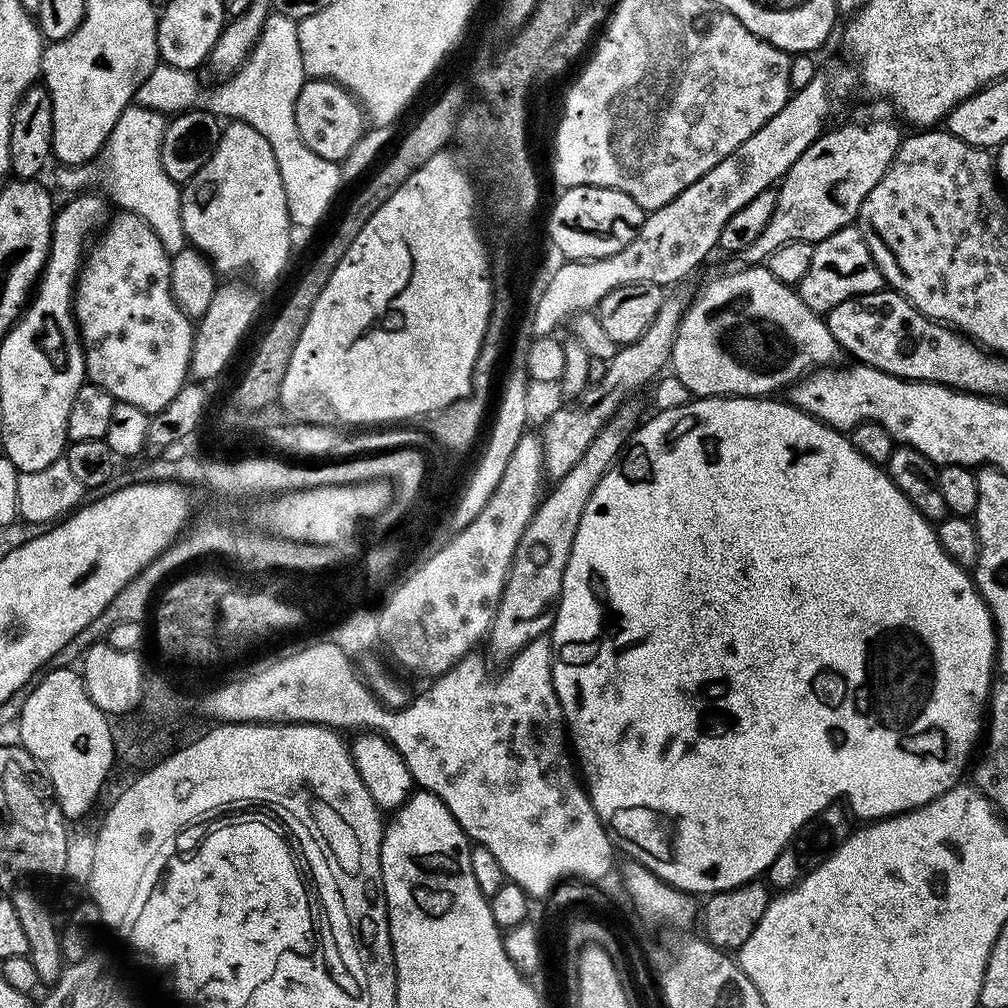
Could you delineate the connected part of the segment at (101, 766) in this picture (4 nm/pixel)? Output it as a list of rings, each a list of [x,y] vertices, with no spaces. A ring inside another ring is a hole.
[[[72,666],[45,671],[35,681],[32,693],[20,712],[19,743],[46,773],[54,803],[69,821],[86,815],[95,806],[112,772],[112,763],[116,757],[118,760],[116,740],[108,720],[106,713],[94,706],[83,675]]]

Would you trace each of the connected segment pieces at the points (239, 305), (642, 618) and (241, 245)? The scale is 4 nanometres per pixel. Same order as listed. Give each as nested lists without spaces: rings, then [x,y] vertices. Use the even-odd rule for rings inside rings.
[[[221,283],[216,289],[206,314],[199,317],[198,327],[192,337],[192,362],[190,372],[197,381],[209,382],[232,360],[240,339],[248,332],[256,316],[256,296],[244,284]]]
[[[755,396],[692,398],[688,404],[678,406],[677,409],[657,411],[656,416],[650,417],[645,424],[643,421],[637,427],[611,470],[602,478],[602,482],[598,482],[598,486],[594,486],[594,494],[590,494],[586,510],[582,510],[582,522],[578,522],[578,534],[570,550],[560,598],[555,607],[556,620],[552,623],[550,633],[554,690],[564,711],[566,732],[570,737],[575,759],[582,772],[584,767],[583,775],[586,777],[588,796],[592,799],[594,810],[600,815],[600,821],[614,837],[619,851],[621,848],[628,858],[650,870],[660,880],[665,880],[672,888],[677,888],[679,892],[687,892],[696,898],[707,898],[713,896],[715,892],[734,890],[738,886],[751,884],[757,878],[763,877],[771,863],[778,858],[779,852],[793,843],[796,831],[803,824],[809,824],[816,819],[822,810],[826,810],[841,798],[846,801],[847,811],[851,815],[853,812],[860,822],[871,822],[920,808],[957,787],[961,783],[960,775],[963,774],[968,759],[969,764],[973,759],[972,747],[975,746],[976,739],[977,744],[981,739],[982,729],[986,724],[986,705],[992,691],[992,677],[996,666],[996,626],[992,622],[990,610],[980,597],[973,577],[965,569],[959,568],[950,558],[950,554],[946,554],[946,550],[942,550],[933,521],[918,514],[918,510],[910,506],[910,498],[906,498],[906,494],[902,494],[902,490],[894,486],[887,471],[881,465],[872,464],[866,458],[862,458],[862,454],[854,450],[851,439],[843,431],[823,424],[815,416],[795,408],[791,402],[776,399],[780,398]]]
[[[239,122],[225,123],[212,157],[200,167],[194,178],[186,181],[180,196],[182,226],[187,243],[200,249],[211,260],[217,273],[240,272],[243,268],[249,268],[256,280],[276,280],[283,274],[288,255],[292,252],[294,231],[288,215],[287,187],[279,174],[270,144],[254,127]]]

